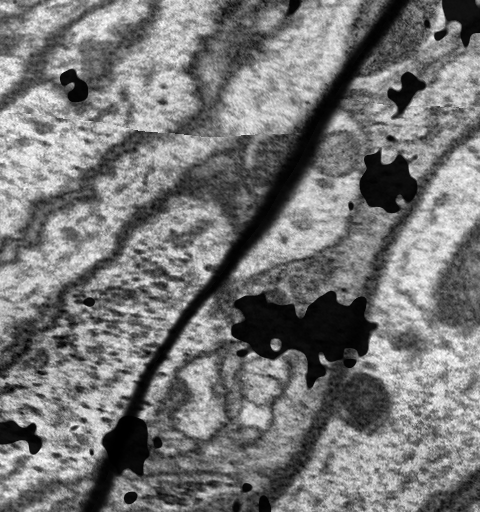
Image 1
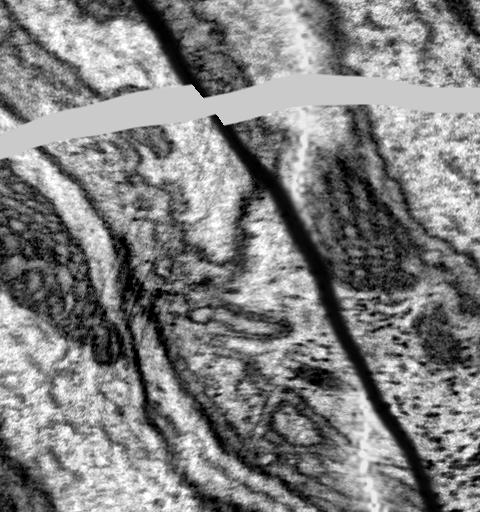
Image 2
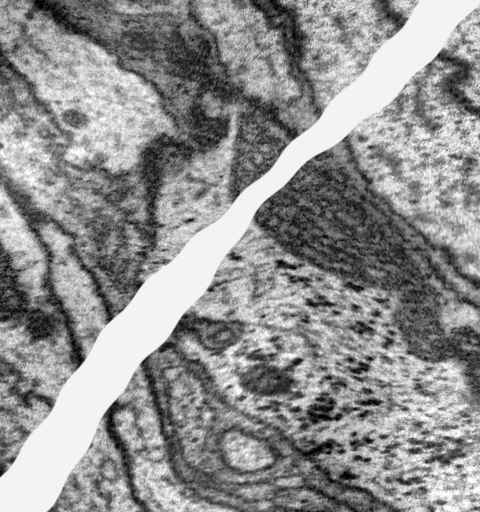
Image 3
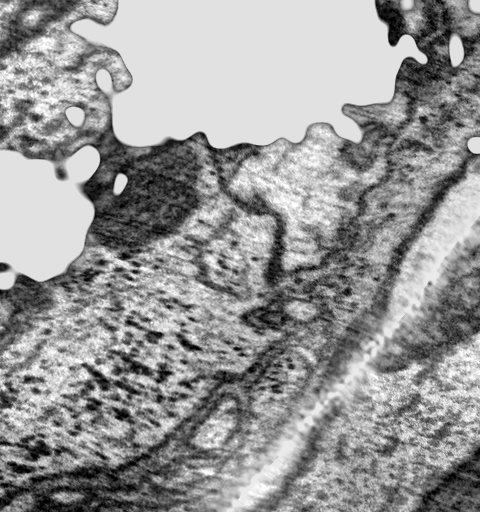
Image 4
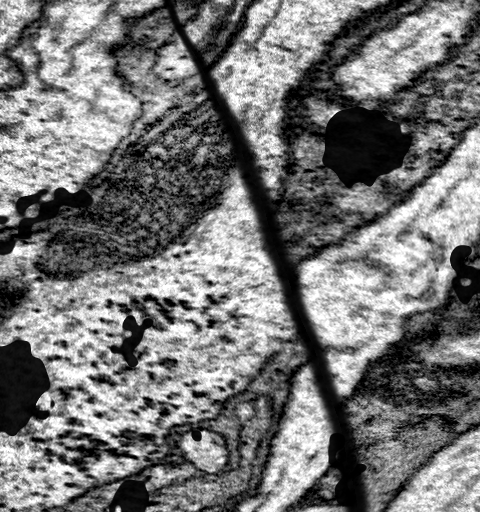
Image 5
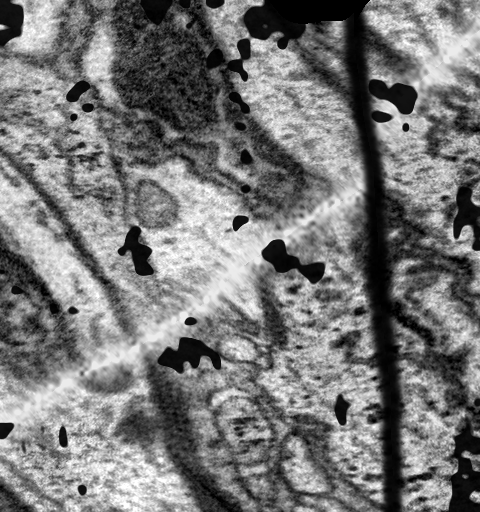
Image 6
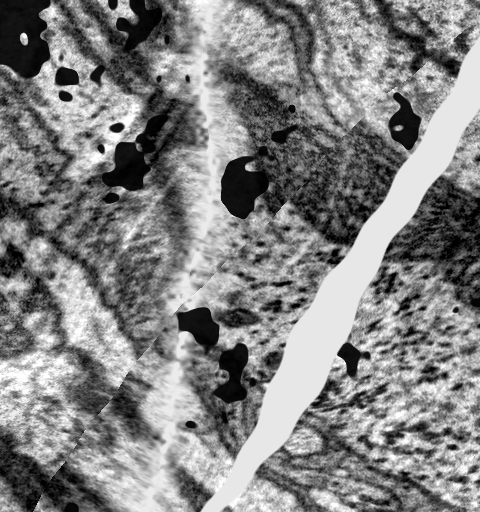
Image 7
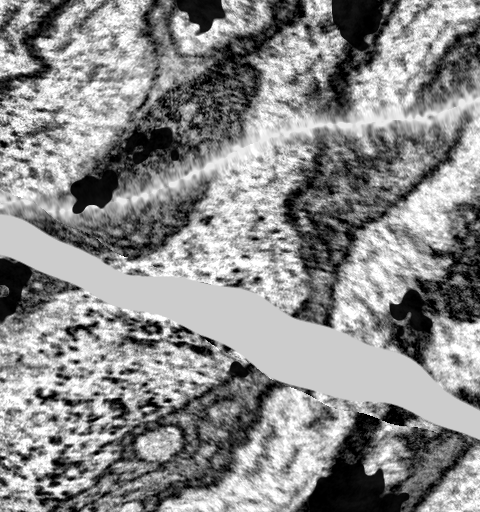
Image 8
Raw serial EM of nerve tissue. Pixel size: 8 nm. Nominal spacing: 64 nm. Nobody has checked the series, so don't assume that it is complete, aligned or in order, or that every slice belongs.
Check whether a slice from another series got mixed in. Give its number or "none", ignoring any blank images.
none

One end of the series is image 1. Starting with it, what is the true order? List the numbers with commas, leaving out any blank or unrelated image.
1, 6, 4, 2, 3, 7, 8, 5

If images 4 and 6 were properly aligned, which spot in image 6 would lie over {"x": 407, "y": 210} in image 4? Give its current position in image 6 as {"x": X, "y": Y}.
{"x": 106, "y": 253}

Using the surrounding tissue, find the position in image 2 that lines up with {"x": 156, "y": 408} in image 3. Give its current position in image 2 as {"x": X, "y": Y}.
{"x": 196, "y": 393}

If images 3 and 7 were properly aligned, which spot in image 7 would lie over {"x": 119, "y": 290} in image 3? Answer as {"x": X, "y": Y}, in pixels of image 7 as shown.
{"x": 142, "y": 330}

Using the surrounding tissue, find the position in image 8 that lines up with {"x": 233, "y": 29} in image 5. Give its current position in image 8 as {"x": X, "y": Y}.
{"x": 279, "y": 8}

